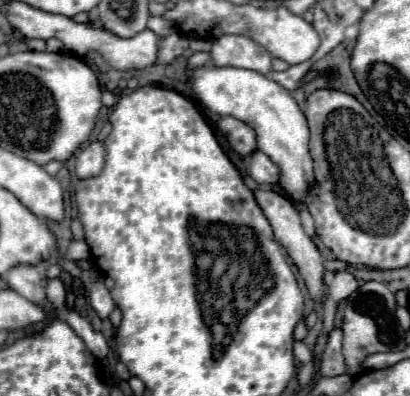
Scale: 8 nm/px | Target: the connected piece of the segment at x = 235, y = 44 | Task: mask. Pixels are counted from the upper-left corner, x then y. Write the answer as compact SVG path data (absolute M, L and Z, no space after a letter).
M220 36L212 44L212 66L248 68L260 74L272 72L272 56L246 36Z

